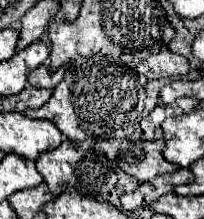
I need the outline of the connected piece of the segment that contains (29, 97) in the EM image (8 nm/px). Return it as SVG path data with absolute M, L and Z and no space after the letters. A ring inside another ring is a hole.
M27 84L25 90L23 90L19 96L21 96L21 100L23 100L29 108L41 108L41 106L49 100L51 90L47 90L47 88L35 88L35 86Z

